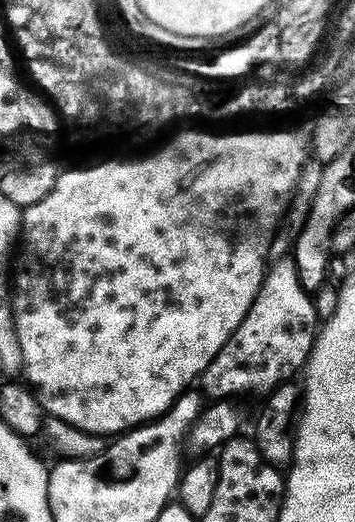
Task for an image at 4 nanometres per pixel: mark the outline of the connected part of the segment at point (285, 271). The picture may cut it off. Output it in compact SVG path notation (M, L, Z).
M291 257L278 259L267 267L264 282L242 324L205 368L203 393L212 400L232 400L235 394L267 395L275 386L296 376L292 374L299 375L305 369L317 333L316 303L300 283L295 261Z

